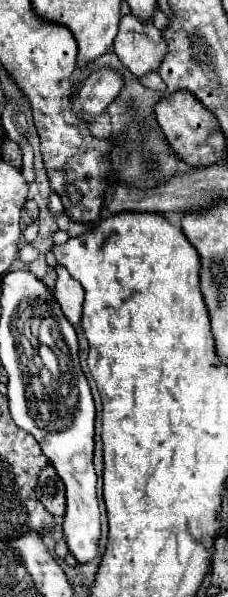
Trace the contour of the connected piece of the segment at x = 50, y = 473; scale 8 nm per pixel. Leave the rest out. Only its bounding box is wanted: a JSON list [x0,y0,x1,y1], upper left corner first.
[35,466,65,516]

